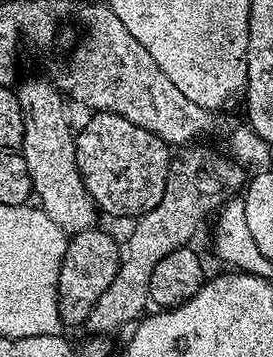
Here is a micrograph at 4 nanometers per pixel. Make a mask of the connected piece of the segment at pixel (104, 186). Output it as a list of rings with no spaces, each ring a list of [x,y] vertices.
[[[106,110],[93,112],[88,115],[85,127],[75,134],[77,144],[77,167],[79,176],[91,196],[91,200],[97,206],[102,215],[114,214],[117,218],[129,218],[136,220],[142,214],[151,212],[159,200],[163,200],[163,188],[167,184],[167,172],[171,161],[171,147],[159,136],[155,136],[153,130],[139,128],[139,124],[131,124],[118,114],[112,114]]]

